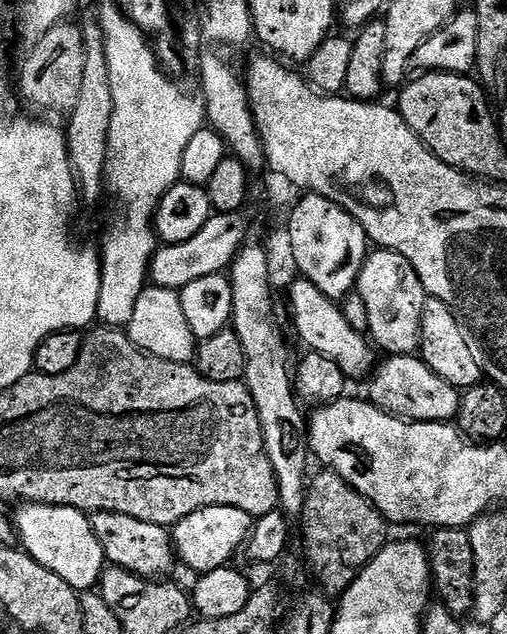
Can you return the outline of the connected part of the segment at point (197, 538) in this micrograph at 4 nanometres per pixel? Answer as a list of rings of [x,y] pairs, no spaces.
[[[209,506],[208,508],[200,508],[196,512],[192,512],[188,516],[184,516],[184,520],[180,520],[172,528],[172,541],[176,549],[177,557],[190,570],[195,570],[195,575],[201,576],[212,572],[216,568],[233,563],[235,560],[234,553],[241,551],[246,545],[246,541],[250,538],[250,532],[254,528],[256,519],[248,512],[244,512],[240,508],[232,508],[231,506]]]

